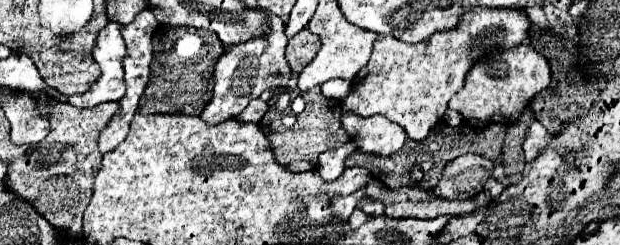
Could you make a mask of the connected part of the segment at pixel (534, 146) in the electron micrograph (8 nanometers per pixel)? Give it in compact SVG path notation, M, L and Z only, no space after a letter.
M533 123L529 127L529 135L526 135L523 143L527 165L533 165L537 161L537 157L547 149L547 145L549 145L551 139L553 137L547 133L547 129L541 123Z

